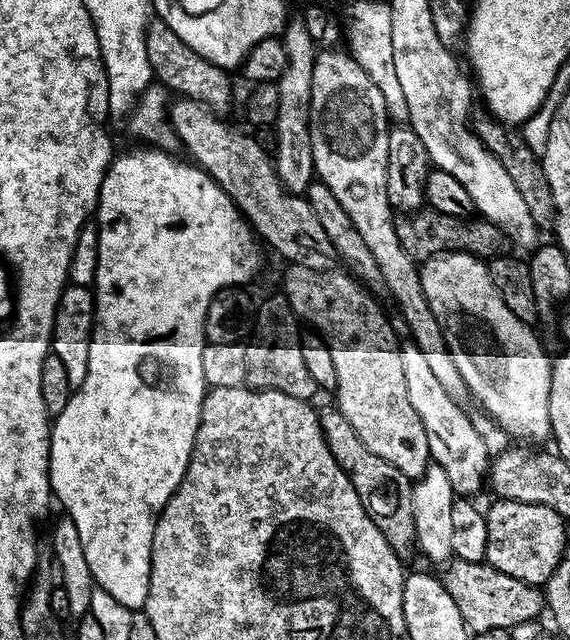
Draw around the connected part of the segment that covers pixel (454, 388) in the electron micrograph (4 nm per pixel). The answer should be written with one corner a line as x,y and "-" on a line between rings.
321,51
314,62
314,82
310,94
310,142
315,175
319,183
325,184
330,194
338,198
338,206
346,210
354,230
362,234
362,242
366,242
370,254
374,254
380,280
396,299
400,316
412,335
409,337
422,351
446,393
454,402
464,406
470,400
470,391
462,374
458,374
458,366
454,366
454,358
448,343
444,341
438,318
434,318
434,310
430,310
426,302
417,261
402,250
396,233
397,221
392,220
394,209
390,206
386,190
389,131
386,98
382,98
382,90
370,82
370,74
366,74
356,59
345,51

